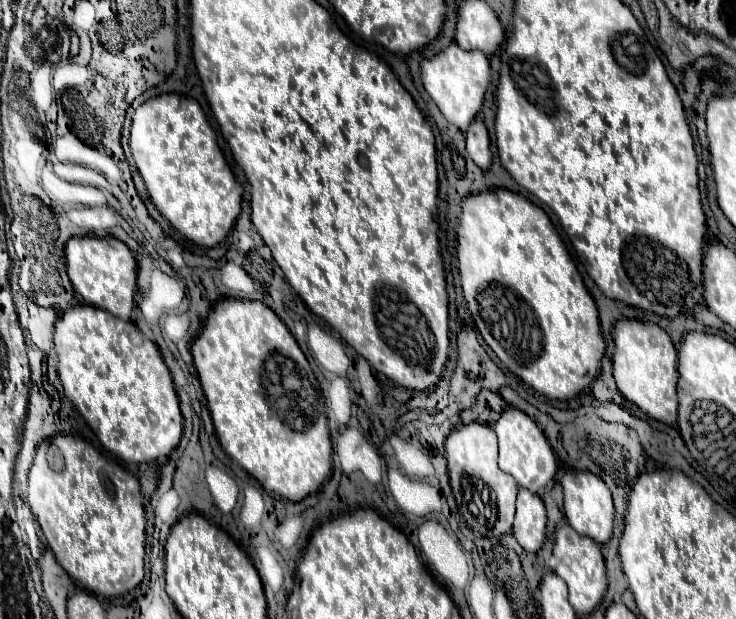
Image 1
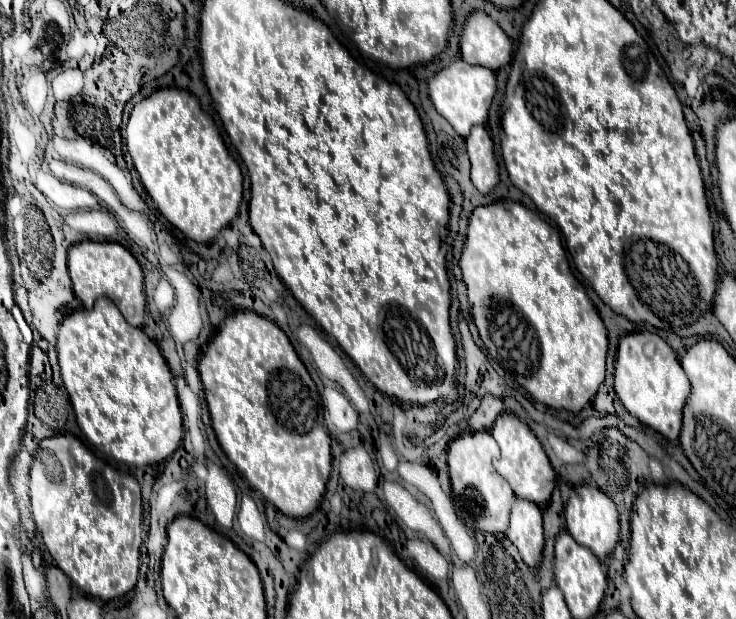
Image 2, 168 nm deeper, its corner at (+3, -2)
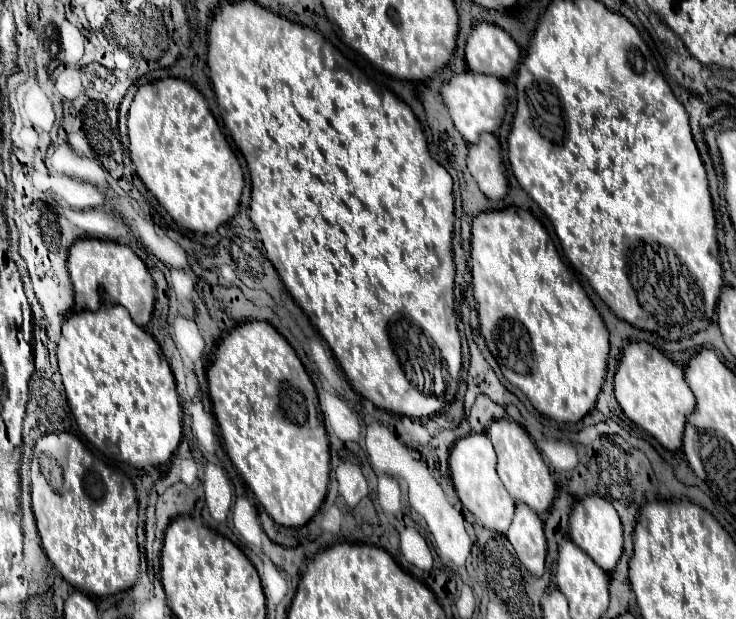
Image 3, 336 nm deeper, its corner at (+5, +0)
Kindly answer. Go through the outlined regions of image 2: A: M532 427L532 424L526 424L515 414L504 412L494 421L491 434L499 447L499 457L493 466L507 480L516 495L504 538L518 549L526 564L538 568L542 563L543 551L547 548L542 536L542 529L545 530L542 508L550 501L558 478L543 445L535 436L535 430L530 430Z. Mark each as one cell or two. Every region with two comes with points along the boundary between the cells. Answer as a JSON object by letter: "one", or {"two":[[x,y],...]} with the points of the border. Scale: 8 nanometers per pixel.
{"A":{"two":[[516,497],[529,499],[541,508]]}}

